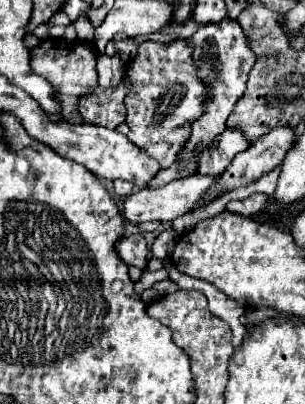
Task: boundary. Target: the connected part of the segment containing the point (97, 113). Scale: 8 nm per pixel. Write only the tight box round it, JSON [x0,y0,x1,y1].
[78,80,130,128]

